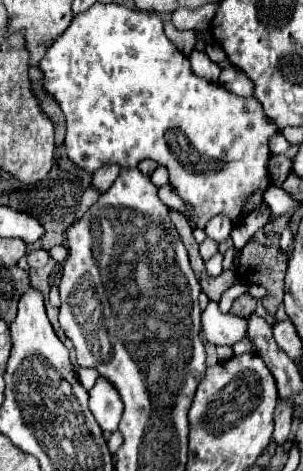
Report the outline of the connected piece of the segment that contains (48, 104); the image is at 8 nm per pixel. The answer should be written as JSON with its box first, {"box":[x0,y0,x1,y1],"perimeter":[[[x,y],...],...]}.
{"box":[40,95,66,145],"perimeter":[[[42,95],[40,97],[40,103],[42,103],[42,109],[50,115],[50,119],[54,121],[54,125],[56,125],[56,143],[60,145],[62,141],[64,141],[64,137],[66,137],[66,121],[64,121],[64,115],[60,113],[62,109],[60,109],[60,105],[52,99],[52,95]]]}

